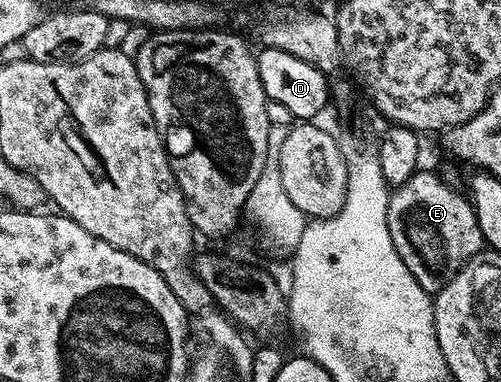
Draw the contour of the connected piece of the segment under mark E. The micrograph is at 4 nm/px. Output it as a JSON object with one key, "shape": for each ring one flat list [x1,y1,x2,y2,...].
{"shape":[[418,169,404,185,390,194,387,225,391,229,391,241,395,241,399,257,403,257,403,265,411,269,415,281,419,281,419,285,423,285,423,289,430,293,442,291,453,280,458,269,485,247,485,238,479,229,473,204,462,192,460,195,459,192,452,191,439,176,432,175,425,169]]}

